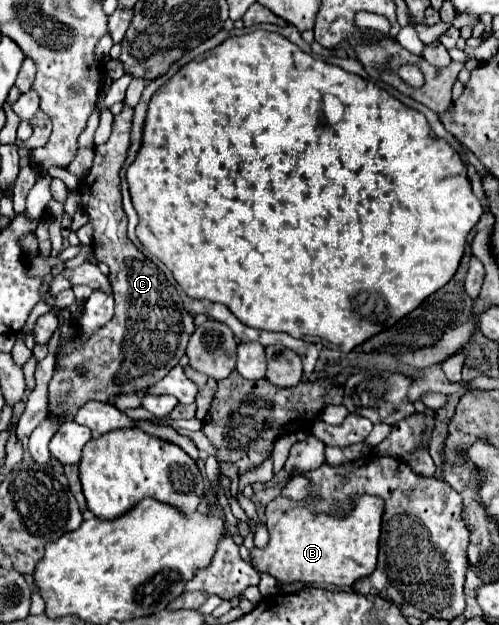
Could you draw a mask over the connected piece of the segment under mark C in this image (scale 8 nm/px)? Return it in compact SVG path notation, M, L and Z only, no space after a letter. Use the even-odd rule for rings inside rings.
M124 106L122 112L118 116L114 116L114 124L112 124L112 136L106 144L96 146L96 156L94 156L94 164L88 172L86 178L80 180L78 184L78 192L82 196L82 208L90 218L90 224L94 226L94 258L98 262L104 262L110 266L110 284L112 284L112 292L114 292L114 300L116 300L116 308L114 308L114 318L104 324L104 328L100 328L100 332L94 332L92 336L88 336L88 340L84 342L84 348L78 348L76 352L72 352L72 356L68 356L68 360L64 360L64 364L60 364L60 368L54 368L54 376L50 380L50 408L54 410L64 410L66 418L74 418L74 414L78 412L78 408L82 404L86 404L88 400L100 400L100 402L108 402L110 396L114 394L126 394L126 392L144 392L146 388L150 388L152 384L160 382L180 360L180 356L184 356L188 338L194 332L194 320L192 316L184 310L182 300L176 292L176 288L166 280L166 276L162 274L162 270L150 262L128 238L126 234L126 214L122 210L122 192L120 192L120 168L128 156L128 148L130 148L130 132L132 132L132 116L134 110ZM82 364L86 368L84 376L76 374L76 366Z

